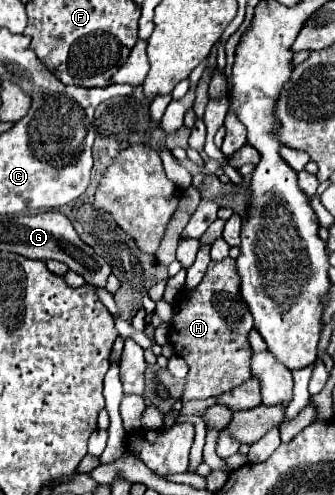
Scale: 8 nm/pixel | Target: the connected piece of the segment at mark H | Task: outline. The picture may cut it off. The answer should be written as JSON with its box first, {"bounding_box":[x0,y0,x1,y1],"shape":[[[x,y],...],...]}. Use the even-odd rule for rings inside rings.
{"bounding_box":[169,257,253,401],"shape":[[[227,257],[221,263],[209,263],[209,271],[205,279],[197,285],[193,293],[181,293],[175,307],[173,307],[173,319],[169,327],[169,341],[177,355],[181,355],[189,365],[187,375],[187,387],[185,387],[185,401],[191,399],[207,399],[217,397],[247,379],[251,379],[249,373],[249,361],[251,361],[251,347],[247,343],[247,333],[253,329],[253,317],[249,317],[249,309],[245,309],[245,301],[237,297],[237,273],[233,269],[233,259]]]}

